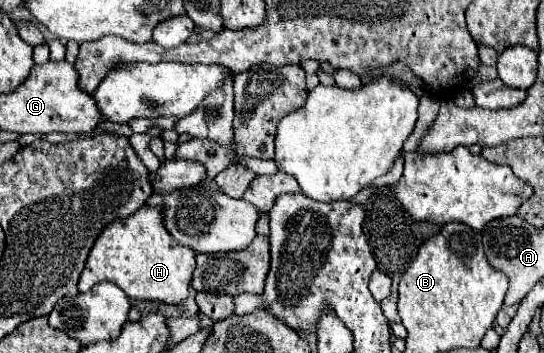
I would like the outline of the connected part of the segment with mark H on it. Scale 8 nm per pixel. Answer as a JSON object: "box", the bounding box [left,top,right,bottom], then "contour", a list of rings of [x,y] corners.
{"box":[78,204,194,304],"contour":[[[146,204],[146,208],[138,210],[134,216],[116,220],[110,228],[106,228],[106,232],[102,232],[102,236],[98,236],[80,276],[78,290],[88,292],[92,286],[108,280],[120,286],[132,300],[180,304],[188,298],[194,268],[194,252],[178,244],[170,232],[162,228],[162,214],[158,212],[158,206]]]}

